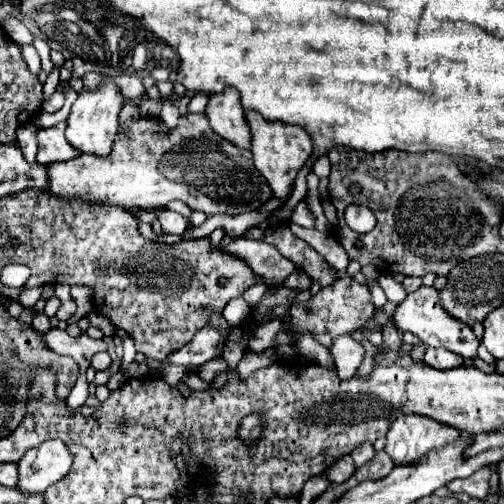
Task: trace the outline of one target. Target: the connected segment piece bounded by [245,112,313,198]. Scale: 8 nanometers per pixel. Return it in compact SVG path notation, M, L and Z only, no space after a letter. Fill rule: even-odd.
M245 112L245 120L251 128L251 152L255 160L255 168L263 174L263 178L273 188L277 198L289 194L289 186L293 184L297 172L311 156L311 136L301 126L291 126L283 122L267 122L259 112Z

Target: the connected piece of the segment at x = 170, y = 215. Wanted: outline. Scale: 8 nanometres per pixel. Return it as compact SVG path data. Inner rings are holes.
M161 210L157 214L157 220L161 222L165 234L183 234L187 230L187 226L189 226L187 220L181 214L171 212L171 210Z

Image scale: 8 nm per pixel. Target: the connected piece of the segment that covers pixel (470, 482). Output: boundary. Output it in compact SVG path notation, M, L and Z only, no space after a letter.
M485 466L465 480L453 480L447 484L447 488L451 492L463 492L463 494L469 494L475 498L485 498L489 492L489 468Z

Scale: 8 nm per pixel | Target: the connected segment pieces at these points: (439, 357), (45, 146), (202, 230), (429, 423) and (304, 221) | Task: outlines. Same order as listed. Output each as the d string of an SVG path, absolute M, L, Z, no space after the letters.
M427 348L425 352L425 364L429 364L431 368L439 368L439 370L447 370L447 368L457 368L463 366L465 360L461 356L455 356L453 352L445 350L445 348Z
M59 122L57 126L45 128L37 134L37 138L39 138L37 162L39 164L65 162L65 160L71 160L81 154L65 140L65 128L67 128L67 122Z
M257 210L253 212L245 212L245 214L235 214L235 216L229 216L229 214L217 214L217 216L209 216L201 226L193 226L193 232L187 232L185 236L181 236L183 240L187 240L189 236L195 236L195 238L205 238L209 236L215 228L223 228L225 234L235 240L241 232L245 232L247 228L253 228L265 222L271 213L260 213Z
M399 416L387 432L385 452L395 464L413 464L431 450L459 440L459 436L461 432L453 432L453 428L425 416Z
M301 198L301 202L299 202L299 204L297 204L297 206L291 210L289 222L299 224L299 226L303 226L303 228L313 228L315 218L313 218L313 214L311 210L309 210L309 206L307 206L305 198Z

